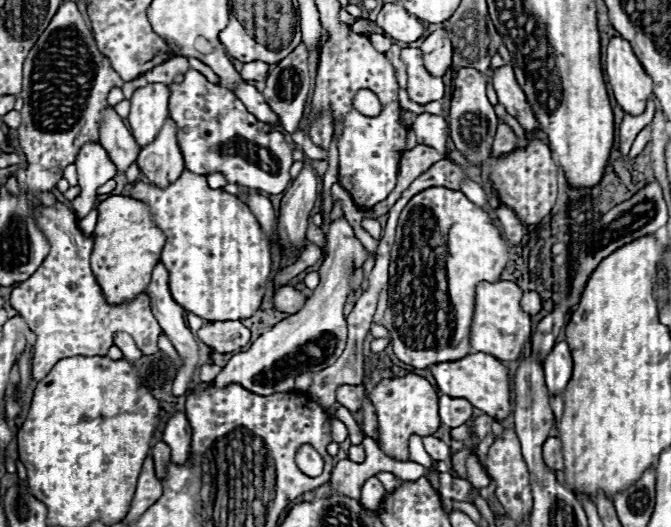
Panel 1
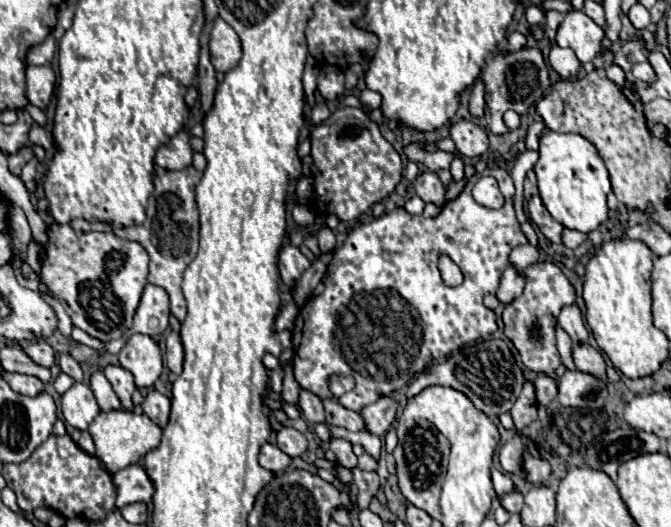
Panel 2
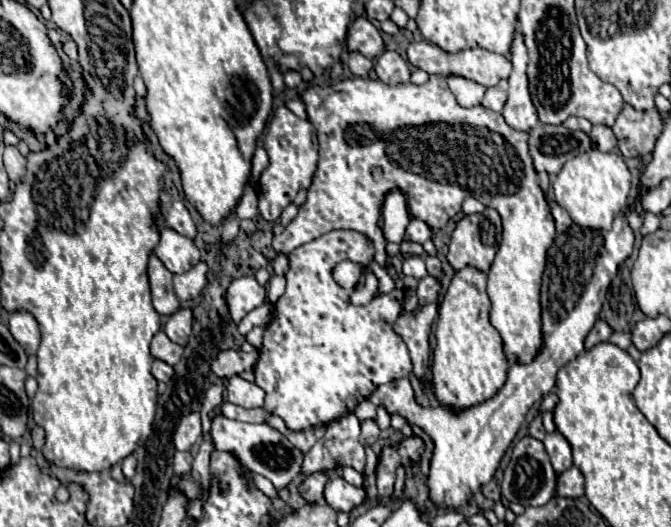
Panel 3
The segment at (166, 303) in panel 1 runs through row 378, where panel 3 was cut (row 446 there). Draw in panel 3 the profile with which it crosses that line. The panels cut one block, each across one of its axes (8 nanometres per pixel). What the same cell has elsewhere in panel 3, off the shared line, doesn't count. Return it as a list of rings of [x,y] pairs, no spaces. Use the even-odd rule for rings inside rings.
[[[190,412],[178,422],[174,430],[174,446],[176,450],[190,450],[202,434],[202,423],[198,412]]]

